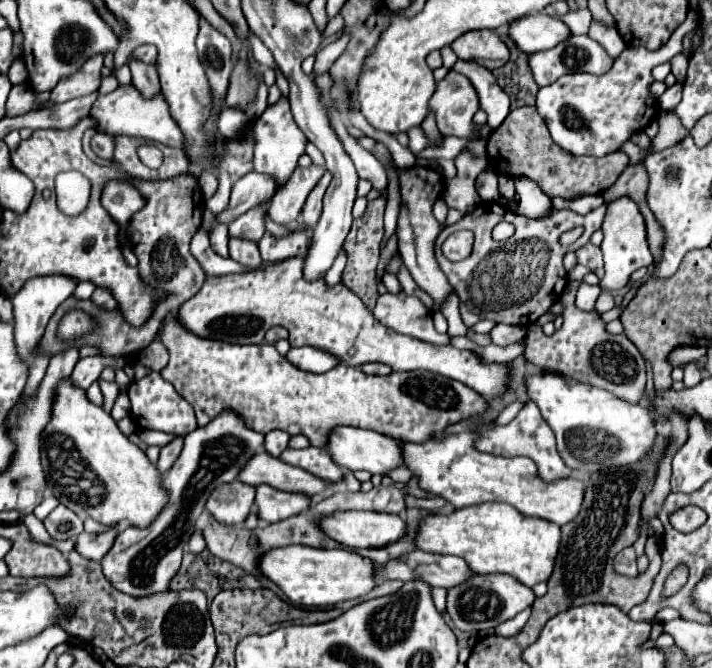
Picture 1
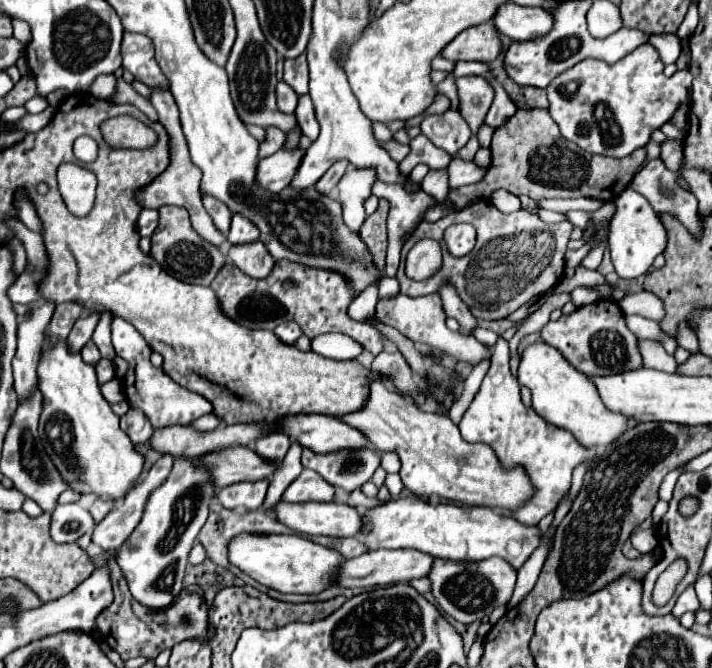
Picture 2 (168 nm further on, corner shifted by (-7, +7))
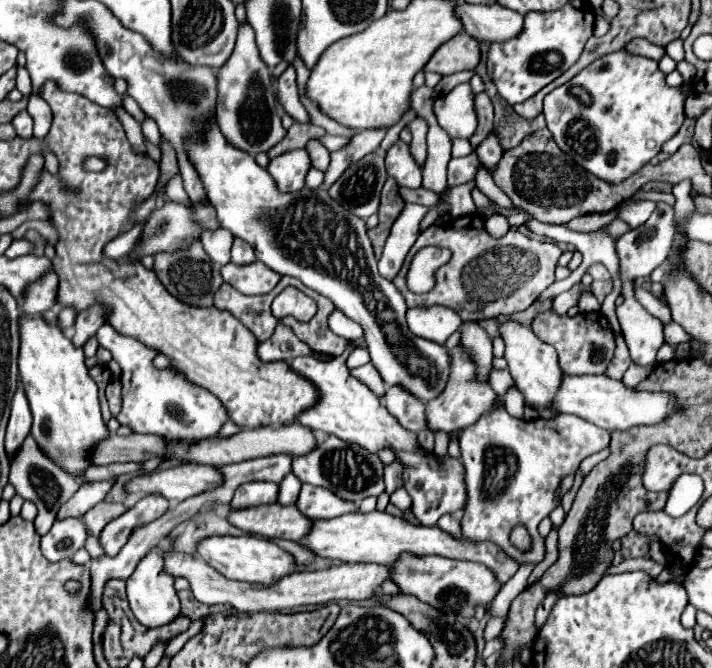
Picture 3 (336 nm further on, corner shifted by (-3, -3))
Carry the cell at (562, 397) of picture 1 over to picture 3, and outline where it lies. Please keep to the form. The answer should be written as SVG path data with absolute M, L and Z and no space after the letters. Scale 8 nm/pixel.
M508 320L508 322L500 324L498 332L500 332L500 338L506 344L504 360L508 362L508 370L512 374L516 386L520 388L524 400L528 400L530 404L548 408L548 404L556 396L560 380L562 380L562 370L558 366L556 350L550 344L544 344L540 338L536 338L532 328L522 326L520 322L514 322L514 320Z

